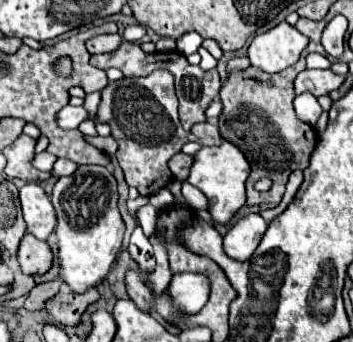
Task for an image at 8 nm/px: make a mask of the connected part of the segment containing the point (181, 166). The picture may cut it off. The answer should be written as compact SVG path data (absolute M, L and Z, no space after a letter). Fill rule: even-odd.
M176 153L176 155L170 159L170 163L168 163L172 175L174 175L178 181L186 181L186 179L188 179L190 165L192 165L192 157L190 157L190 155L184 155L184 153Z

